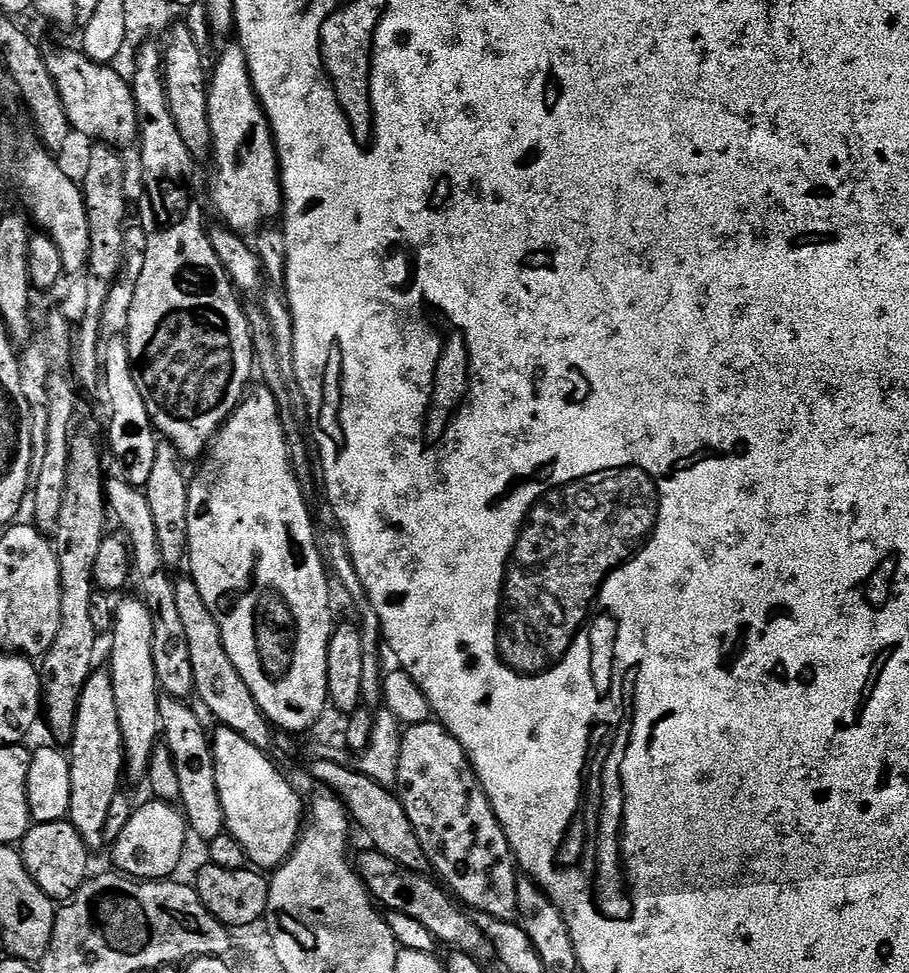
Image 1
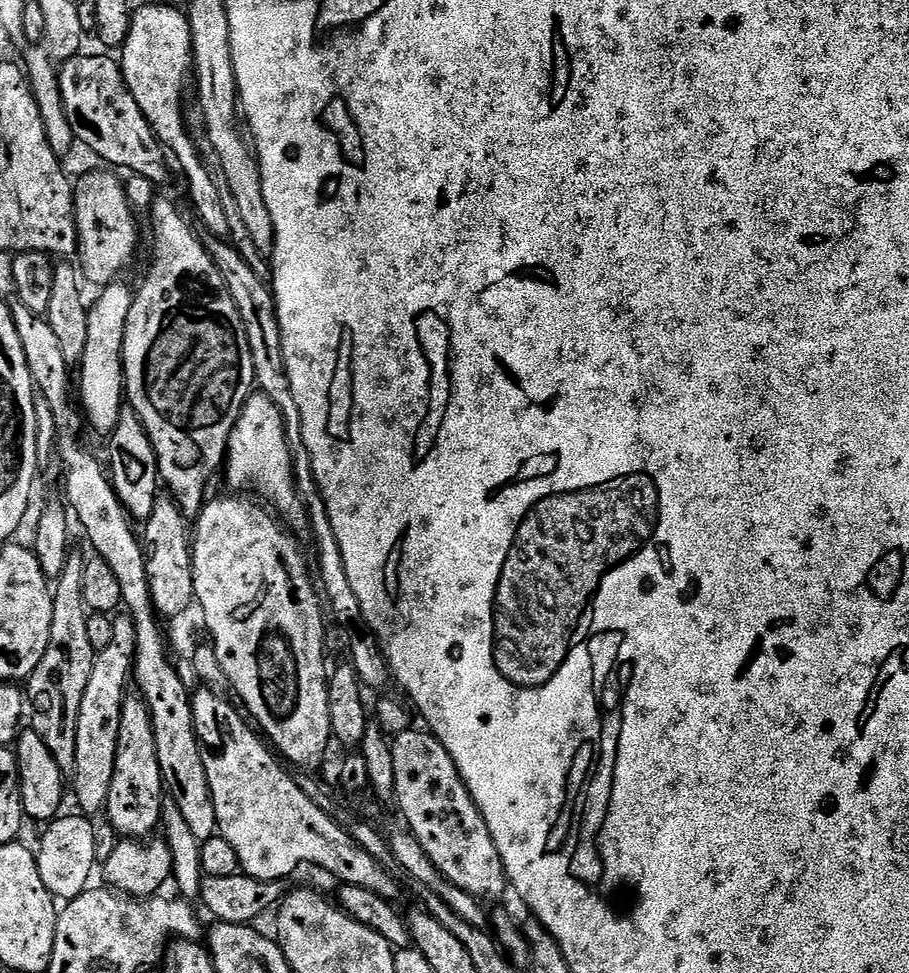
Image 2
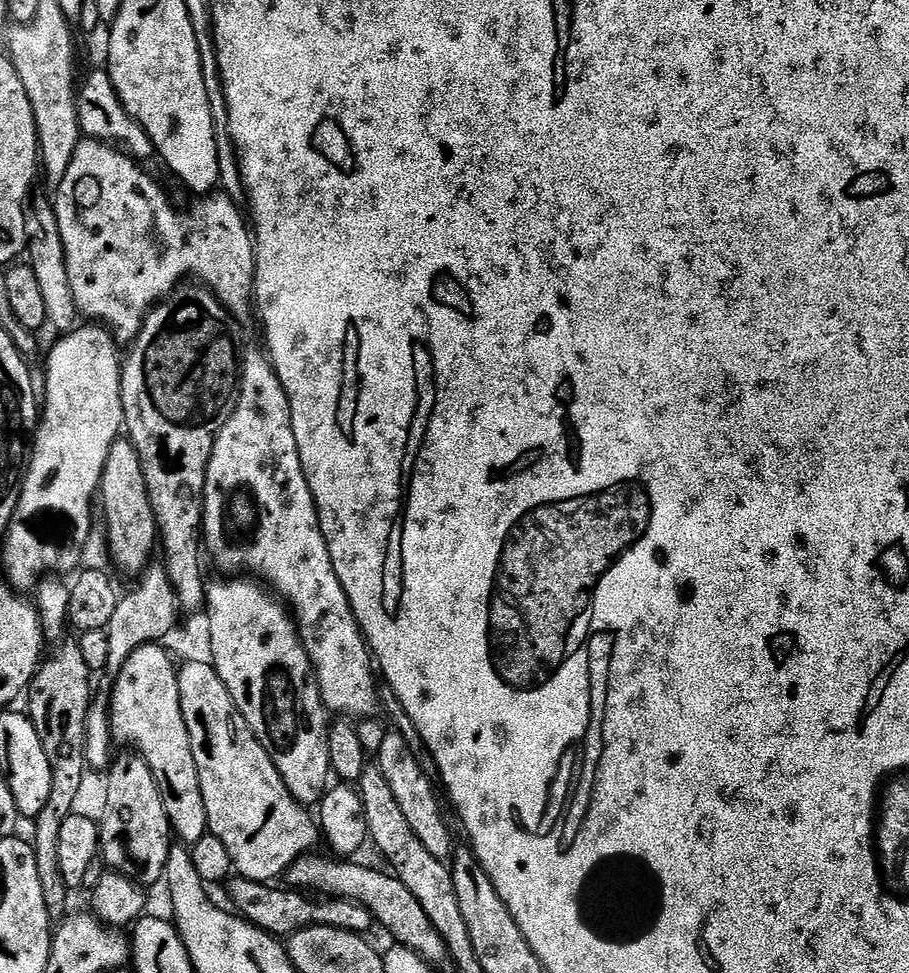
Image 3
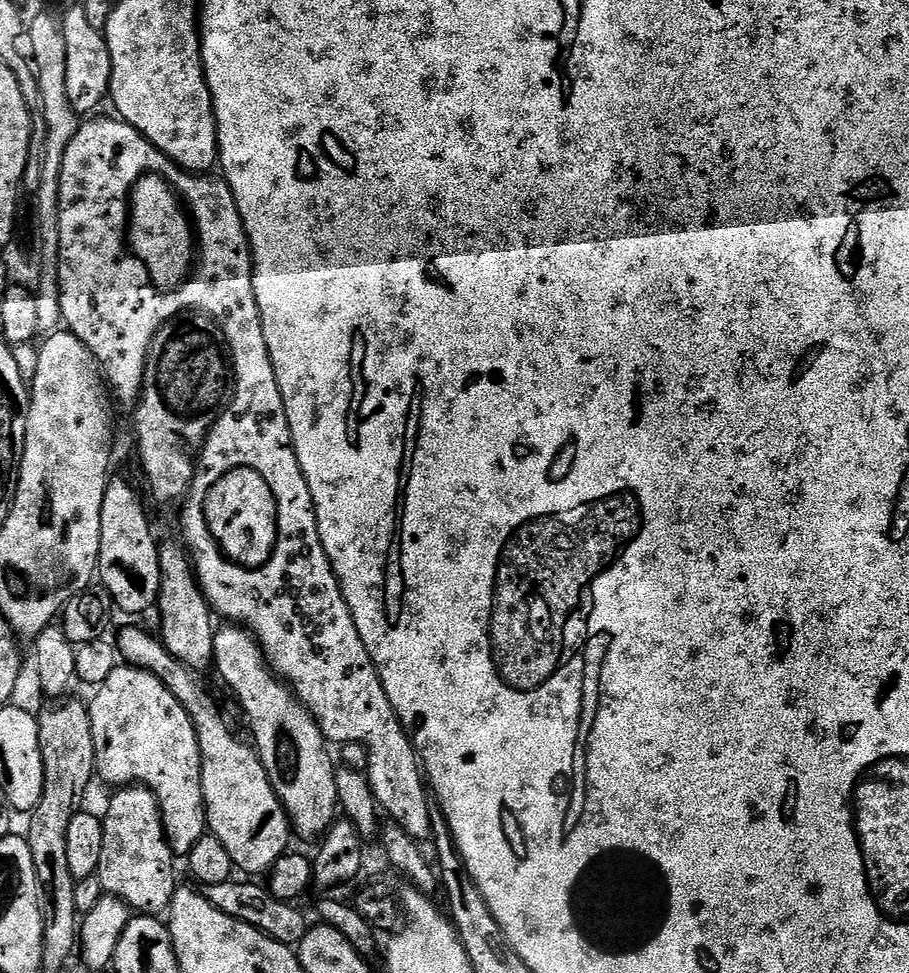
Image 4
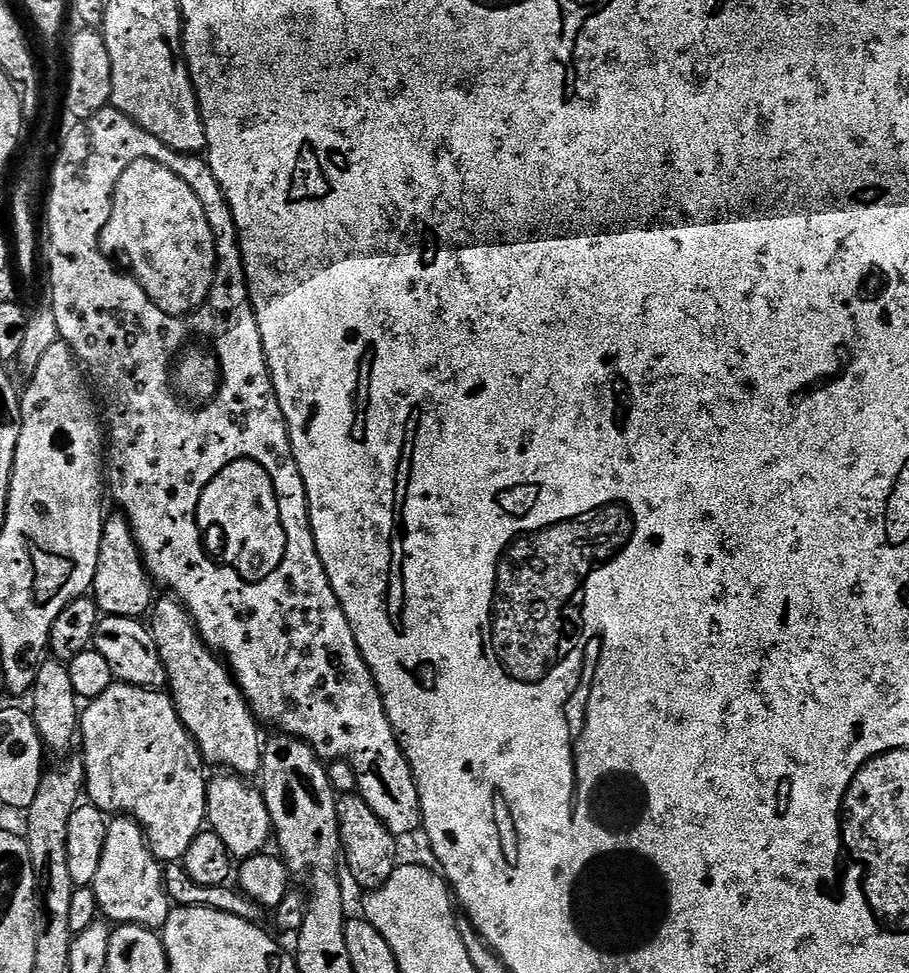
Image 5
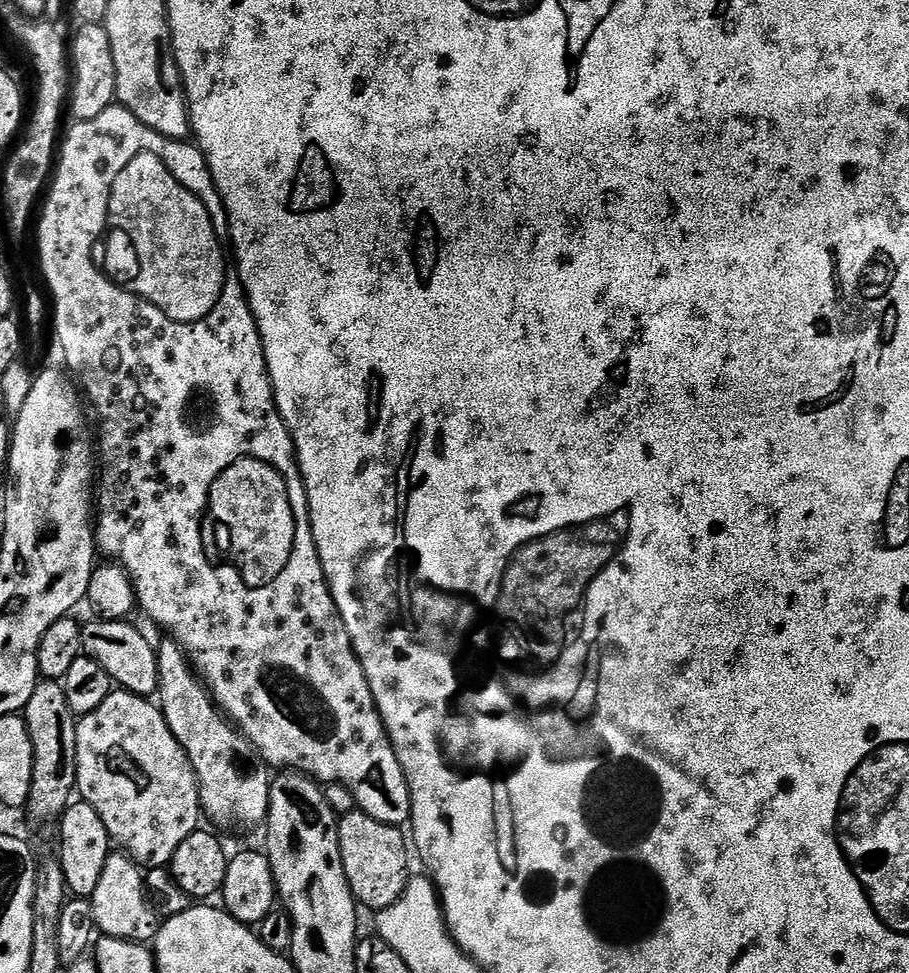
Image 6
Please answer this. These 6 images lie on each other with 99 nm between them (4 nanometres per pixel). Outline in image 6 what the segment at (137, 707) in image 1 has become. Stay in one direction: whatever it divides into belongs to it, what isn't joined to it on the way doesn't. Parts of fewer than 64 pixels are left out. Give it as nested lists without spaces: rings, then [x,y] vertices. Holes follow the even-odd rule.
[[[113,851],[106,858],[106,864],[102,866],[102,876],[98,878],[98,886],[94,886],[90,901],[92,923],[100,936],[129,940],[135,944],[151,945],[155,941],[162,920],[149,901],[145,873],[141,865],[123,851]]]

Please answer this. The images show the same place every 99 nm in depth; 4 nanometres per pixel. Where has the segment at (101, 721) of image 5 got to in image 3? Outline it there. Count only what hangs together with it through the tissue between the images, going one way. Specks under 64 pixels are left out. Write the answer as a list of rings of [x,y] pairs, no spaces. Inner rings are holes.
[[[160,642],[142,646],[126,658],[126,666],[115,673],[116,685],[110,691],[112,739],[117,745],[124,744],[120,746],[139,752],[162,782],[164,805],[175,839],[191,846],[198,838],[209,835],[208,819],[202,786],[198,782],[198,766],[194,766],[194,754],[190,750],[190,724],[184,721],[186,713],[180,705],[178,668],[172,662],[173,657]]]

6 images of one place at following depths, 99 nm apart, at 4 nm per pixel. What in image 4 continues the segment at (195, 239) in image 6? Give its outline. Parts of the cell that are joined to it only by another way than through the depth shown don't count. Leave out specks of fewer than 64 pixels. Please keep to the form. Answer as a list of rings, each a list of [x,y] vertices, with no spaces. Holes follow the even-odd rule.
[[[163,176],[139,179],[129,197],[128,244],[133,255],[148,268],[148,277],[160,290],[175,290],[189,277],[194,266],[196,243],[191,219]]]

